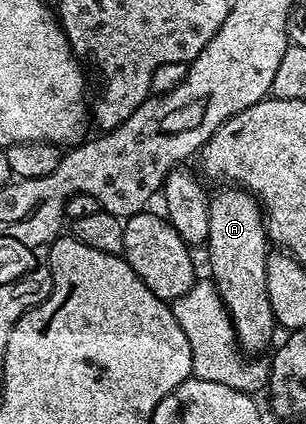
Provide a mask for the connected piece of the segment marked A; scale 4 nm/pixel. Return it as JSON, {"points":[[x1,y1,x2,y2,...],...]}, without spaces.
{"points":[[221,188,209,200,209,270,211,281,217,287,219,296,233,321,235,336,241,349,270,349,269,341,273,330,278,329,277,319,273,316,271,300,267,296,267,260,271,253,269,232,265,228,265,219,260,202,240,188]]}

